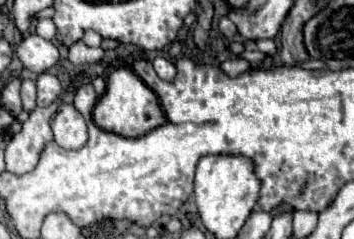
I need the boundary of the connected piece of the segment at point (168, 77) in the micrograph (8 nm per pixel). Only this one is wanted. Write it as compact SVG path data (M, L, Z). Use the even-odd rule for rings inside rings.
M157 57L155 61L153 61L153 67L155 67L155 71L157 71L157 75L161 77L161 79L165 79L165 81L173 81L175 79L175 75L177 75L177 69L175 69L175 63L171 61L171 59L167 59L167 57Z

